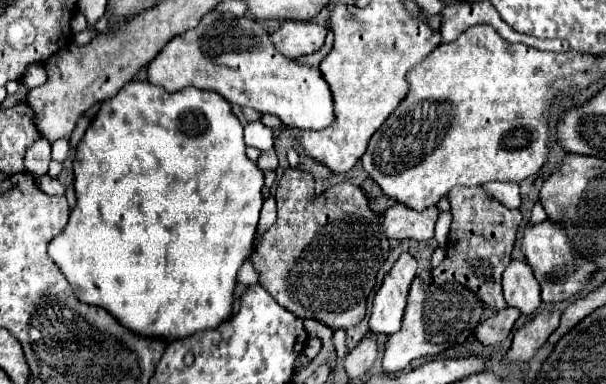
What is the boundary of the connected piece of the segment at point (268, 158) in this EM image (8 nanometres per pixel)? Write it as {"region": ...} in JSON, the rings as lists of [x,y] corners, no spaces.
{"region":[[[267,150],[267,152],[261,152],[259,160],[257,160],[259,168],[265,172],[265,170],[275,170],[277,168],[277,156],[275,156],[275,150]]]}

